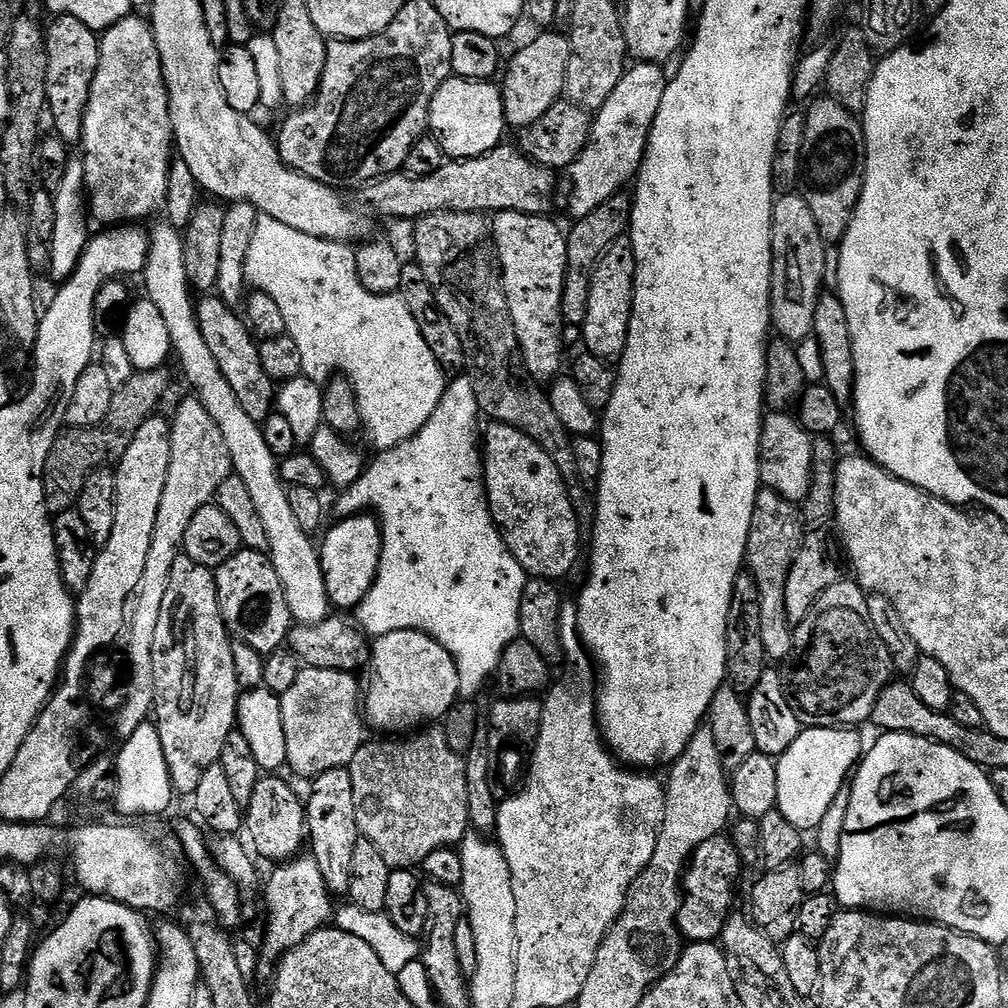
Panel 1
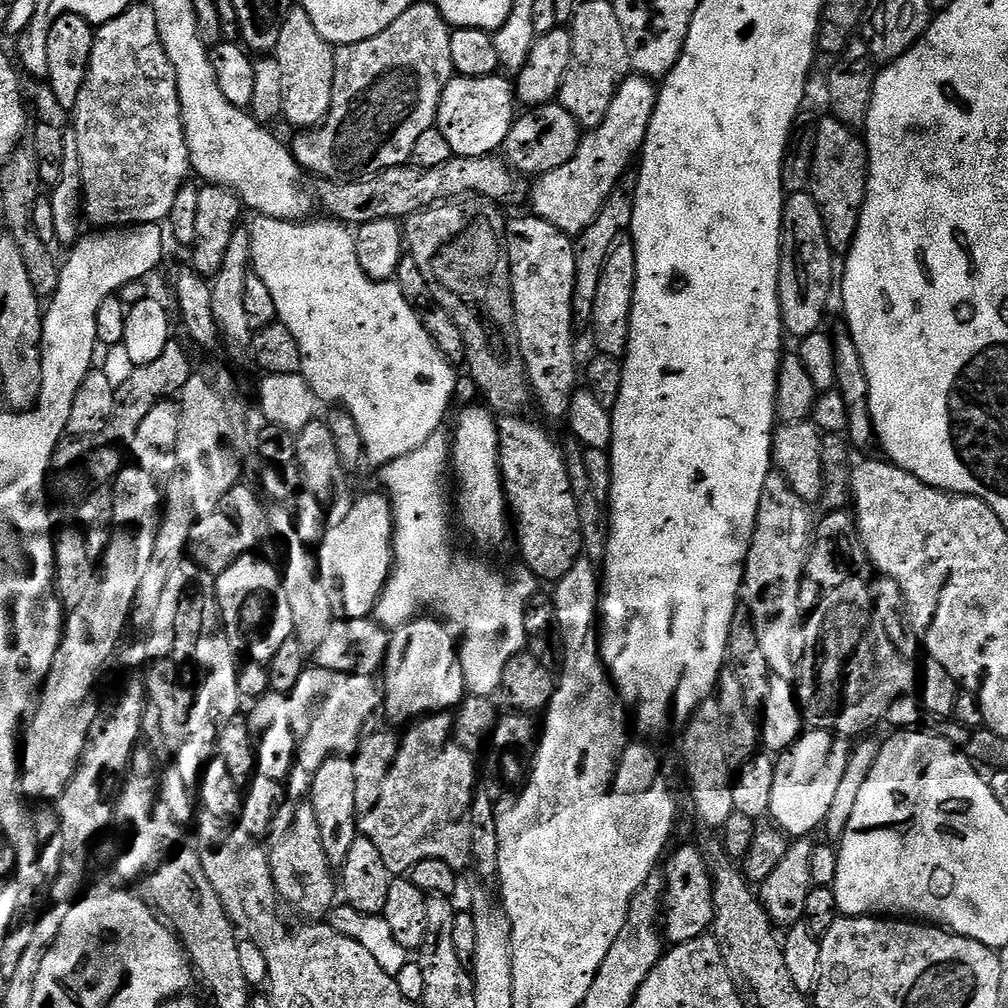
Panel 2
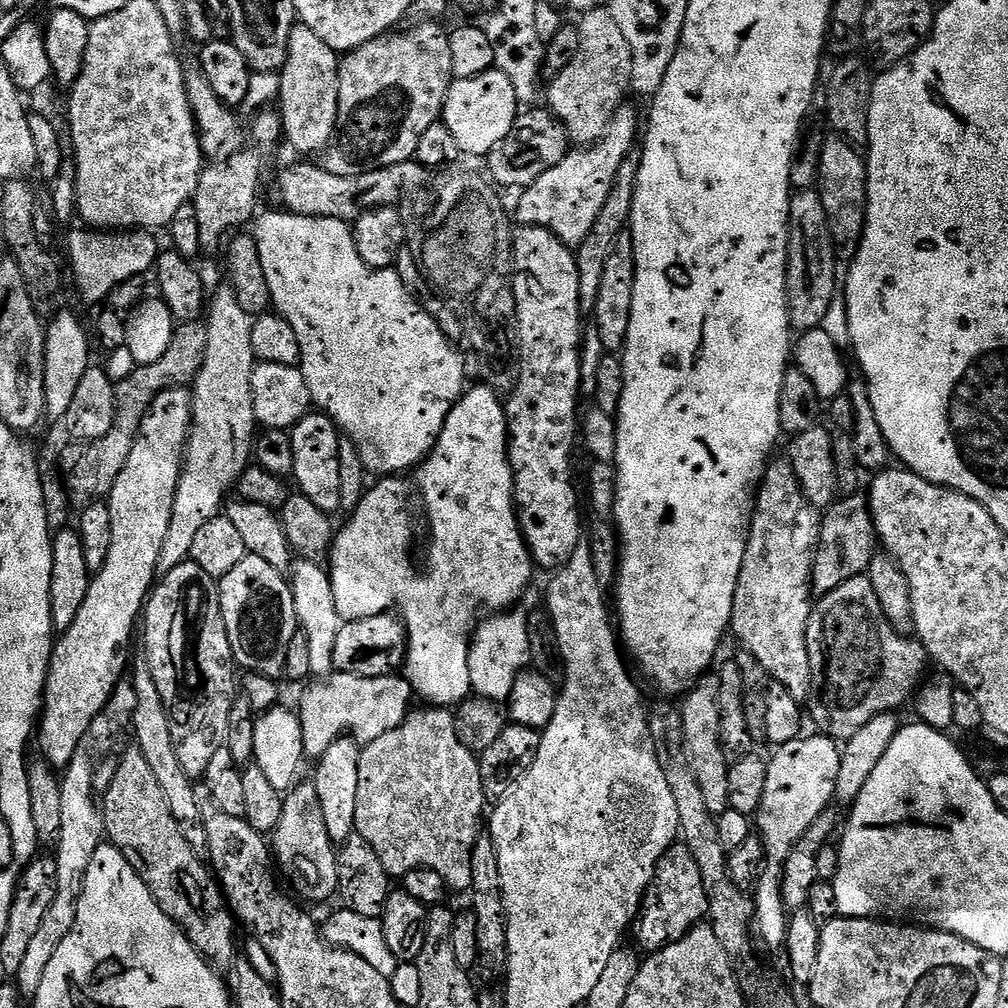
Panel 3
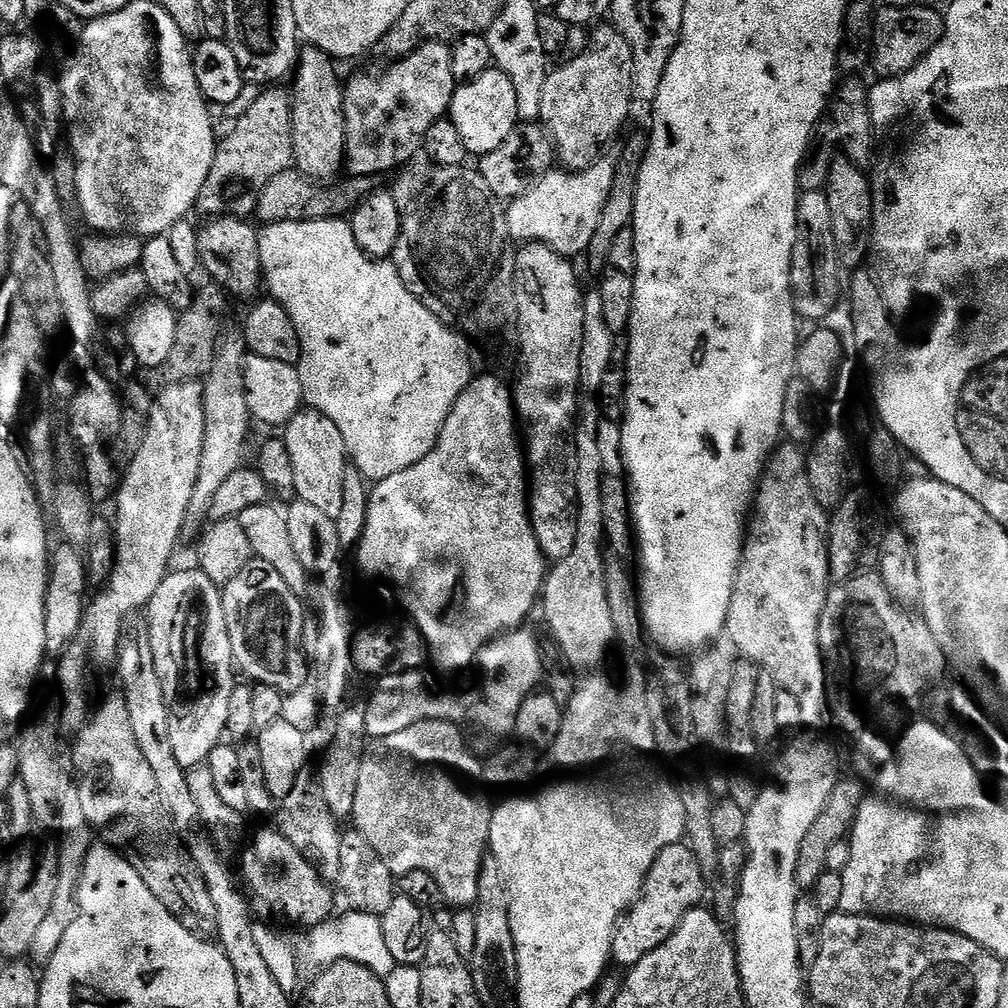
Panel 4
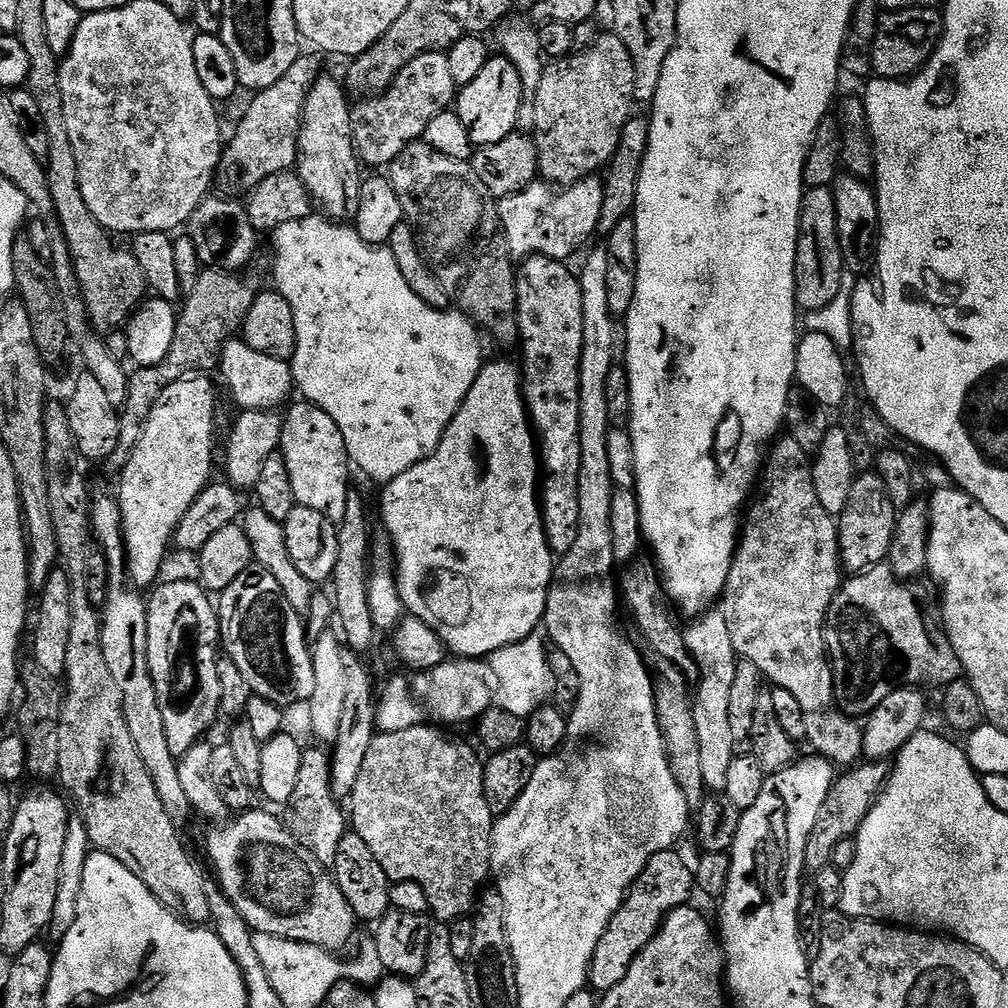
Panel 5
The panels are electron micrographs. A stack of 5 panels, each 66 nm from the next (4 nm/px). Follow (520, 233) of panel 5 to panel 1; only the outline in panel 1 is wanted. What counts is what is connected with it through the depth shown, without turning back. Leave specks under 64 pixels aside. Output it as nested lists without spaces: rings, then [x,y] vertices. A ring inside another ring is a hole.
[[[636,62],[625,71],[624,77],[614,86],[614,94],[595,113],[592,133],[582,154],[566,169],[568,176],[568,208],[579,218],[598,210],[613,196],[635,181],[648,145],[648,135],[666,83],[663,67],[659,63]]]

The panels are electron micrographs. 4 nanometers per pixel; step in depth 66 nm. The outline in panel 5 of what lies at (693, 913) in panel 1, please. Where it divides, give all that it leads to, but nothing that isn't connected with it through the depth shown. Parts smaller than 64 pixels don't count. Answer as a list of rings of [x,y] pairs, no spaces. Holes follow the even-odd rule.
[[[669,850],[654,854],[654,858],[646,862],[646,870],[642,870],[642,874],[638,874],[638,878],[632,883],[632,889],[626,893],[622,907],[614,914],[614,918],[610,918],[610,926],[606,926],[606,934],[602,934],[602,942],[598,942],[598,950],[594,950],[592,965],[588,967],[588,984],[596,987],[597,993],[614,990],[614,986],[618,986],[618,982],[626,978],[626,970],[630,970],[634,958],[638,958],[638,954],[642,954],[646,945],[656,937],[664,924],[664,917],[669,916],[676,908],[685,907],[691,901],[688,899],[691,898],[692,892],[697,891],[693,865],[687,864],[678,853],[679,851]]]

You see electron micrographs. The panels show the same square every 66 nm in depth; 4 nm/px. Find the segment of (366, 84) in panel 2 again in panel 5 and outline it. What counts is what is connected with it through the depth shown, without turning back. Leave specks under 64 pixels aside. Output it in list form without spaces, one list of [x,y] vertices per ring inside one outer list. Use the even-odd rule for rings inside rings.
[[[423,52],[414,62],[410,62],[392,80],[392,85],[386,91],[375,96],[369,96],[359,101],[352,109],[352,137],[356,153],[361,161],[368,164],[372,170],[380,170],[394,162],[406,146],[417,143],[423,137],[426,126],[430,126],[438,114],[449,111],[458,95],[458,85],[450,78],[450,62],[444,52]]]

